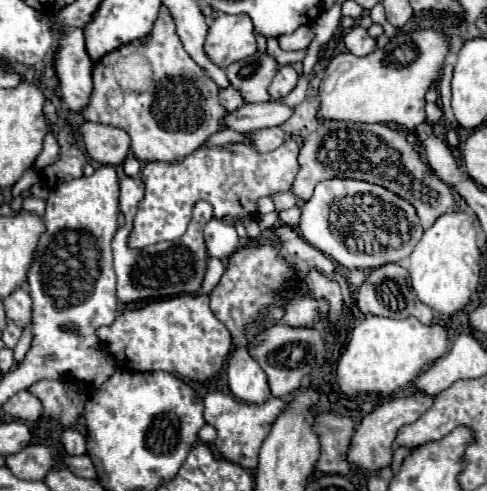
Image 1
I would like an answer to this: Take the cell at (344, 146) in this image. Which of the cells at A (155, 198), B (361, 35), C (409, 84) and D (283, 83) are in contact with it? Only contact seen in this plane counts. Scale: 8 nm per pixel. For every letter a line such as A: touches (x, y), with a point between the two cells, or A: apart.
A: touches (299, 170)
B: apart
C: touches (367, 122)
D: apart

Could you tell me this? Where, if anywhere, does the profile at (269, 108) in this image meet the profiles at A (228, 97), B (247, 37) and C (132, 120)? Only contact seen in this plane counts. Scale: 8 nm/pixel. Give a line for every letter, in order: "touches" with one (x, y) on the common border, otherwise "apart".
A: touches (238, 109)
B: apart
C: touches (224, 122)

